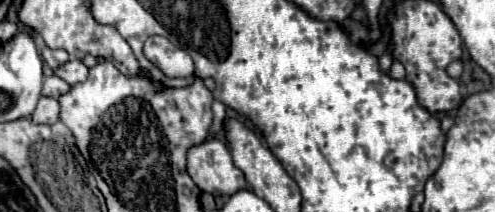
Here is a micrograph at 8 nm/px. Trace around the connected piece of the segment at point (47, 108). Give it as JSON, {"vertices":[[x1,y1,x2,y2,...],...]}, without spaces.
{"vertices":[[41,97,39,103,37,103,37,109,31,115,31,121,43,123,43,125,53,125,55,121,59,121,59,103,57,103,57,99]]}

